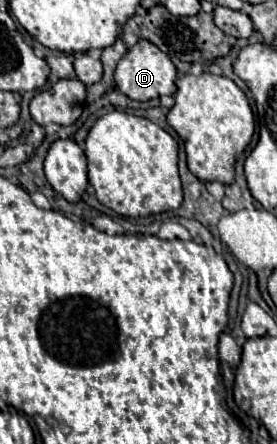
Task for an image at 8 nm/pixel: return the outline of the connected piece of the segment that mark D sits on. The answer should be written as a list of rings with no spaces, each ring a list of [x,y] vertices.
[[[139,39],[119,61],[117,71],[115,71],[115,87],[125,93],[127,97],[135,99],[135,101],[149,101],[149,99],[157,99],[161,95],[175,95],[177,85],[177,69],[173,65],[173,61],[151,41]]]

